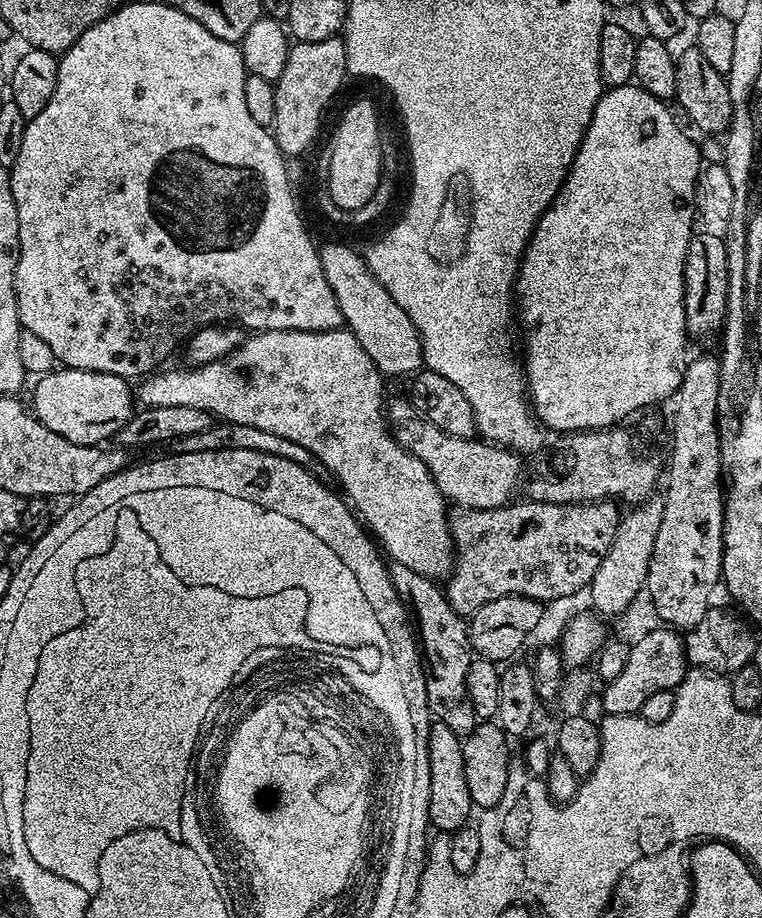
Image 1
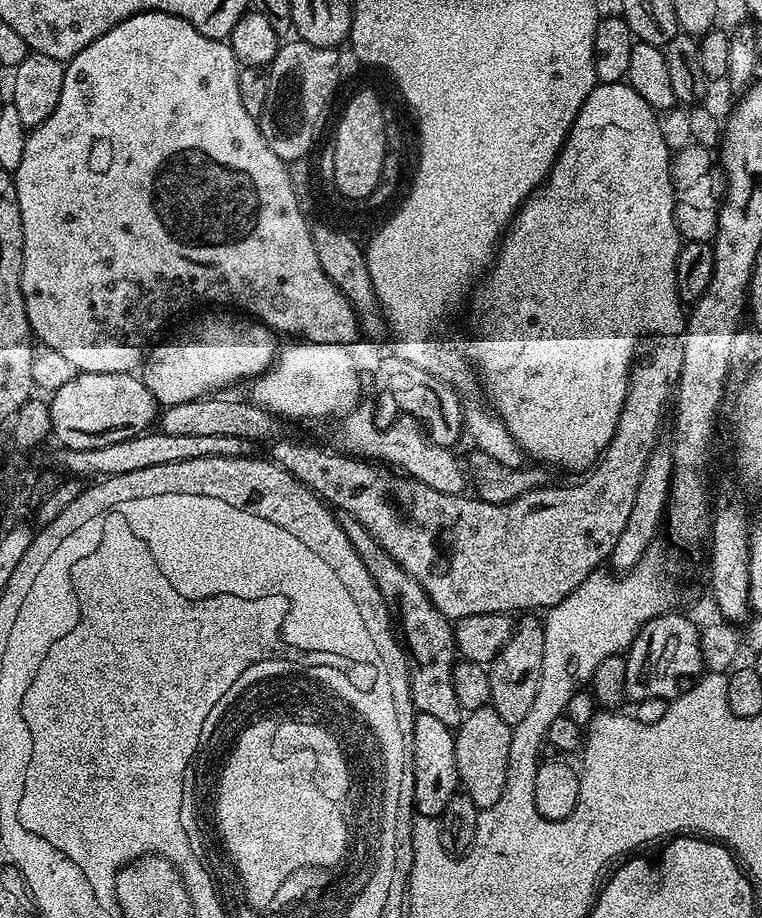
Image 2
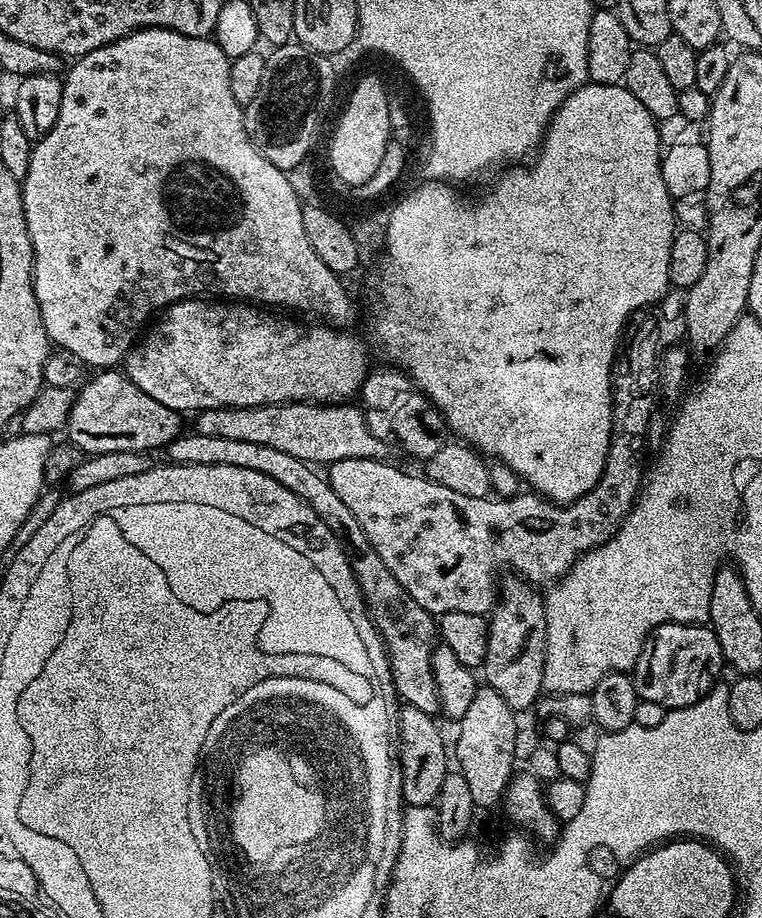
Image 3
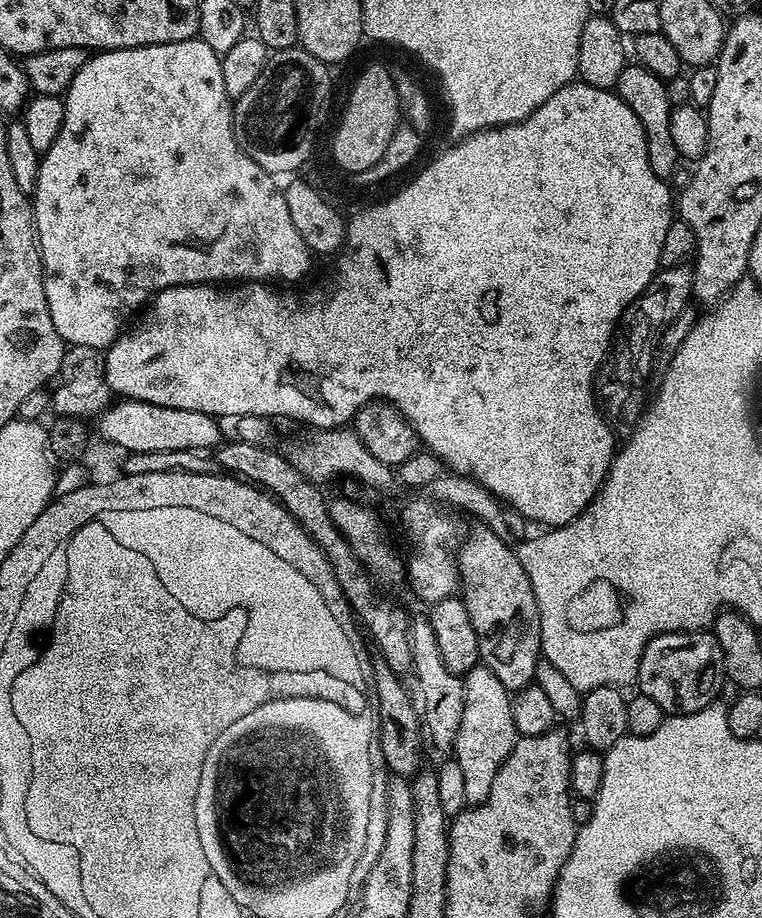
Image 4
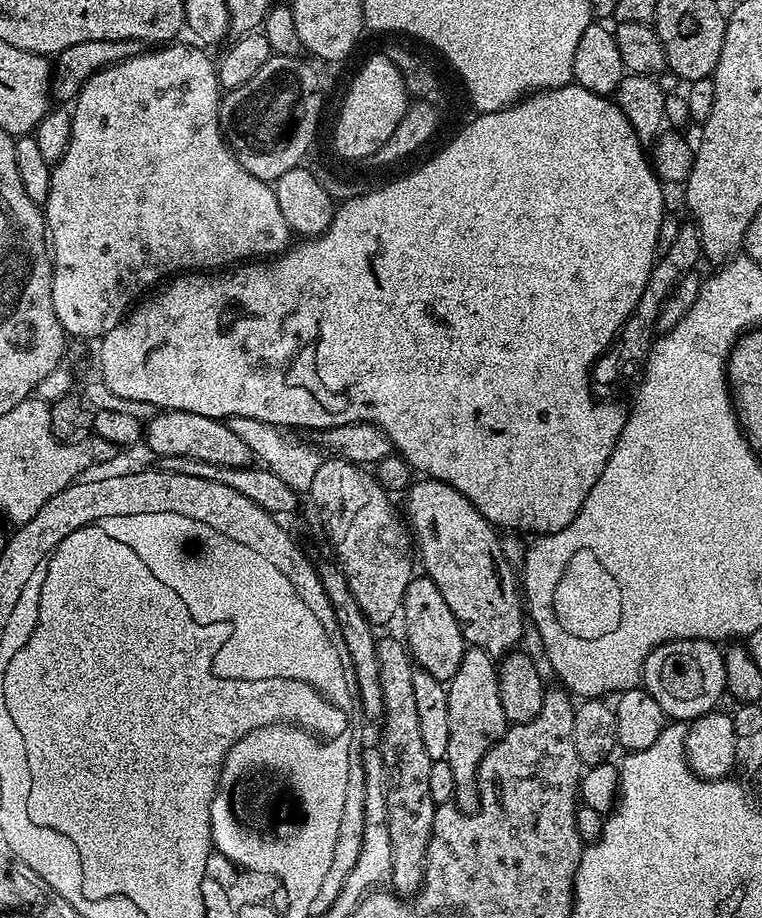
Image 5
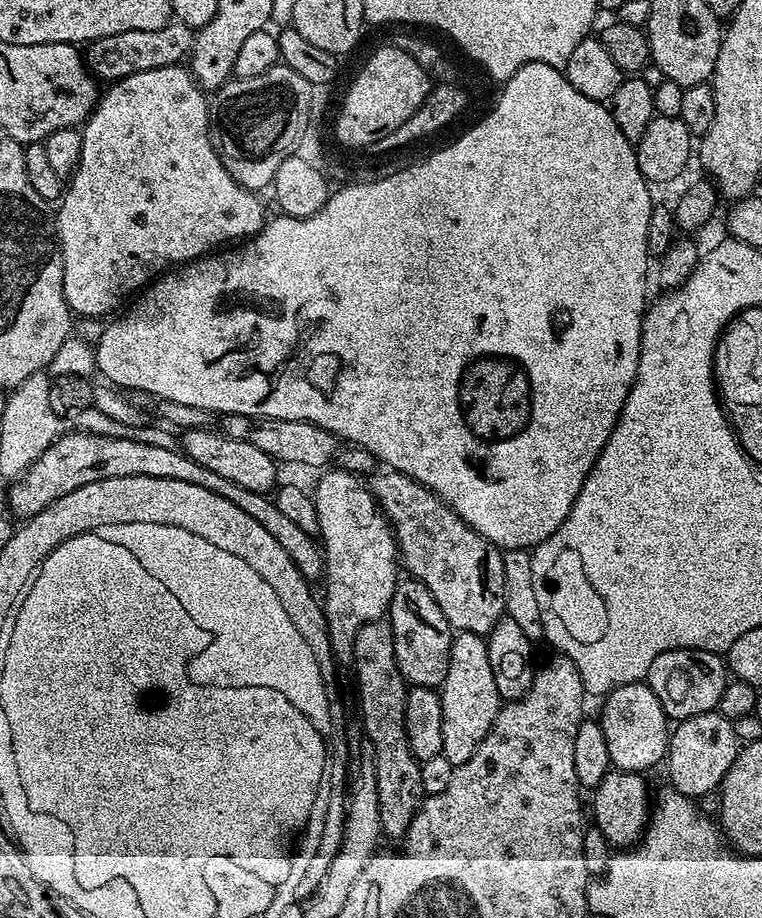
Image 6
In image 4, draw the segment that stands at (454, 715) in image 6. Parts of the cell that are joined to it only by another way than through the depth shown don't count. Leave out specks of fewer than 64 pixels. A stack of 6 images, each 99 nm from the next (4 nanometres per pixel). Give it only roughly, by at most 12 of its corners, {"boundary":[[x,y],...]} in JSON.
{"boundary":[[465,672],[454,759],[465,805],[486,802],[516,745],[512,696]]}

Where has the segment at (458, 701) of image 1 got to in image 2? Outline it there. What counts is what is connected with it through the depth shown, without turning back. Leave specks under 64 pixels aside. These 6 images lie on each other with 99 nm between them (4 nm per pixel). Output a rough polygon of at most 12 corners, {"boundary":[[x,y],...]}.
{"boundary":[[337,511],[370,570],[408,657],[411,704],[453,730],[453,621],[378,546]]}

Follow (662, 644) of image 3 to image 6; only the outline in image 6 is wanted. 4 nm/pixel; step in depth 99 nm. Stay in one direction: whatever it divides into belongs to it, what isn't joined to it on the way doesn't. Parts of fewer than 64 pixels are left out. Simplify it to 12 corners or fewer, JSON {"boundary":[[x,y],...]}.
{"boundary":[[666,650],[646,677],[672,722],[713,711],[723,655]]}

